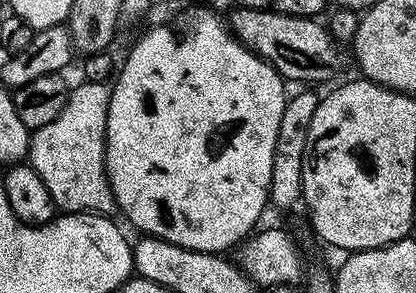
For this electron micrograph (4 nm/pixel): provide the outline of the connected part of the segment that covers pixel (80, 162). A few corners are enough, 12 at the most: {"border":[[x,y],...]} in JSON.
{"border":[[71,90],[27,160],[64,213],[108,215],[108,101]]}

